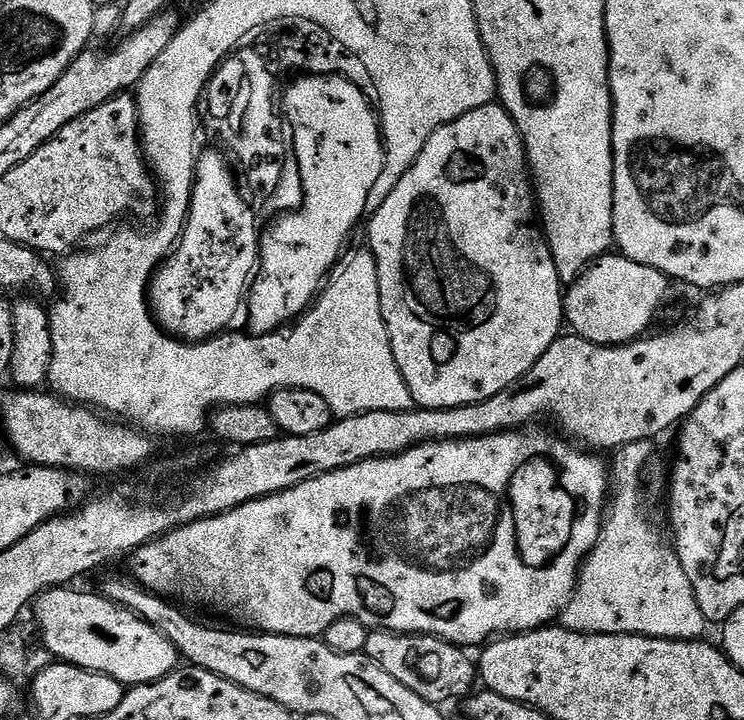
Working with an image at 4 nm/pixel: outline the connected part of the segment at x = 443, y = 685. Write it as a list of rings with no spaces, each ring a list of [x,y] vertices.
[[[389,630],[369,631],[364,643],[363,655],[369,656],[375,664],[382,666],[390,678],[398,678],[402,686],[414,690],[424,700],[441,702],[452,700],[455,696],[467,697],[478,680],[478,664],[467,656],[465,649],[453,644],[442,636],[427,634],[405,634]]]

